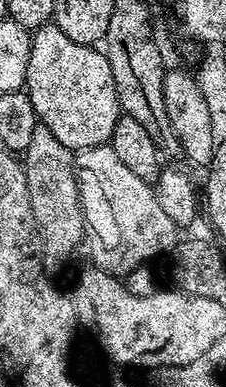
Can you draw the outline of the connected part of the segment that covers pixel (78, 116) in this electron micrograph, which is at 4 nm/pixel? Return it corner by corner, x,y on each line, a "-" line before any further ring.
52,21
31,32
24,87
34,105
37,120
74,153
105,146
111,140
114,125
122,114
114,89
114,77
110,73
110,61
103,50
96,50
100,49
86,43
70,41
70,37
66,37
66,33
62,33
62,29

